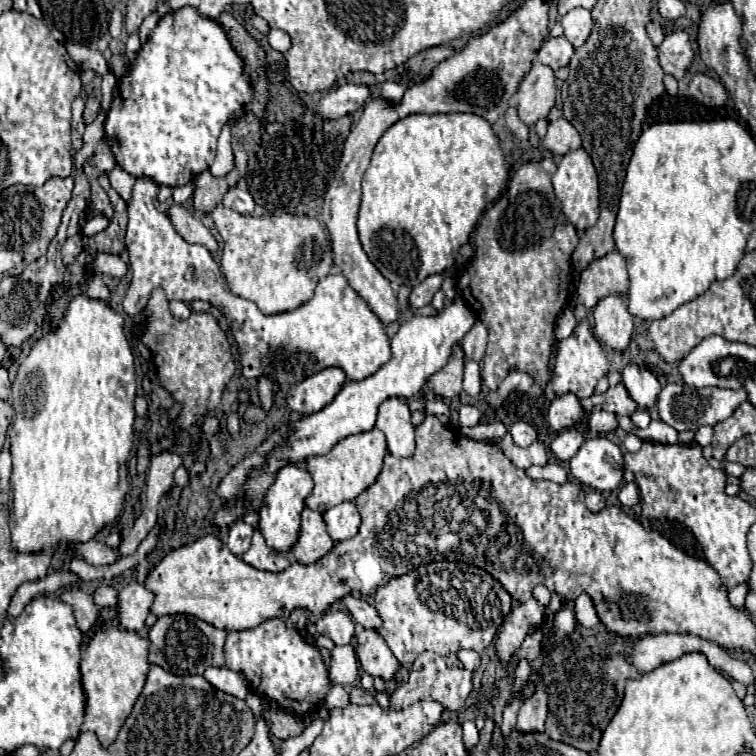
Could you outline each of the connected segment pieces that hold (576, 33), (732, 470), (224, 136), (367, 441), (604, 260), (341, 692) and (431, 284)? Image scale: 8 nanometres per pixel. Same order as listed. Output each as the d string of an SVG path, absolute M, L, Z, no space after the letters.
M572 9L572 11L568 11L560 19L560 23L564 27L564 37L574 47L580 47L588 39L588 33L592 29L592 17L590 17L590 11L586 11L586 9Z
M711 457L708 460L708 462L714 469L723 469L727 473L727 475L735 477L740 477L747 469L746 467L743 467L739 463L720 462L716 460L714 457Z
M232 115L232 117L228 119L228 123L224 125L224 129L222 129L222 133L220 133L220 137L218 137L216 159L214 159L212 167L210 167L212 175L222 177L222 175L226 175L226 173L232 169L232 165L234 165L234 155L232 155L232 147L230 147L230 131L232 131L234 121L236 121L236 115Z
M380 429L348 435L338 441L326 455L314 455L306 459L306 469L314 479L314 491L306 497L306 507L324 511L342 501L354 501L368 485L372 485L382 469L382 459L388 453L386 439Z
M614 249L608 255L592 261L582 273L578 281L578 299L586 309L592 309L596 301L608 293L624 293L628 291L628 273L626 259Z
M334 685L332 693L328 693L328 697L324 699L324 705L334 709L334 707L346 707L350 705L350 695L342 685Z
M442 275L426 277L418 287L412 289L412 293L410 293L410 297L408 297L410 307L414 307L414 309L426 307L426 305L432 301L432 295L440 289L440 285L442 285Z

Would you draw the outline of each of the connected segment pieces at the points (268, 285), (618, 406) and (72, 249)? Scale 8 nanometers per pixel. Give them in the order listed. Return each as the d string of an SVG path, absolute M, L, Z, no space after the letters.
M222 203L206 213L224 239L222 271L234 295L250 299L262 313L284 313L304 305L320 279L334 267L330 237L318 219L306 215L244 217Z
M622 383L609 387L606 393L602 395L594 395L588 399L588 405L586 405L586 399L580 401L584 409L594 409L594 407L600 407L604 411L612 411L616 415L632 415L636 411L636 405L632 405L632 399L628 397L628 391L624 389Z
M82 236L76 237L75 242L65 242L61 249L64 264L73 264L80 251L82 251Z

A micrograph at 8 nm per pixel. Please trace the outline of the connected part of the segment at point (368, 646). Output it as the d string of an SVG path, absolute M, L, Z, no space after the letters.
M364 629L356 637L356 655L364 673L372 677L382 677L384 681L392 679L400 667L394 653L374 629Z

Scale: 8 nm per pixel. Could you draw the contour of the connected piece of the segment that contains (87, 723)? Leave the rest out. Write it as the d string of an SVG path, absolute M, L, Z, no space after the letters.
M112 625L100 629L82 653L80 673L86 691L86 719L82 723L82 731L94 731L104 747L116 741L120 727L132 713L138 695L144 689L150 669L148 649L150 641L146 637L140 637L136 631Z

